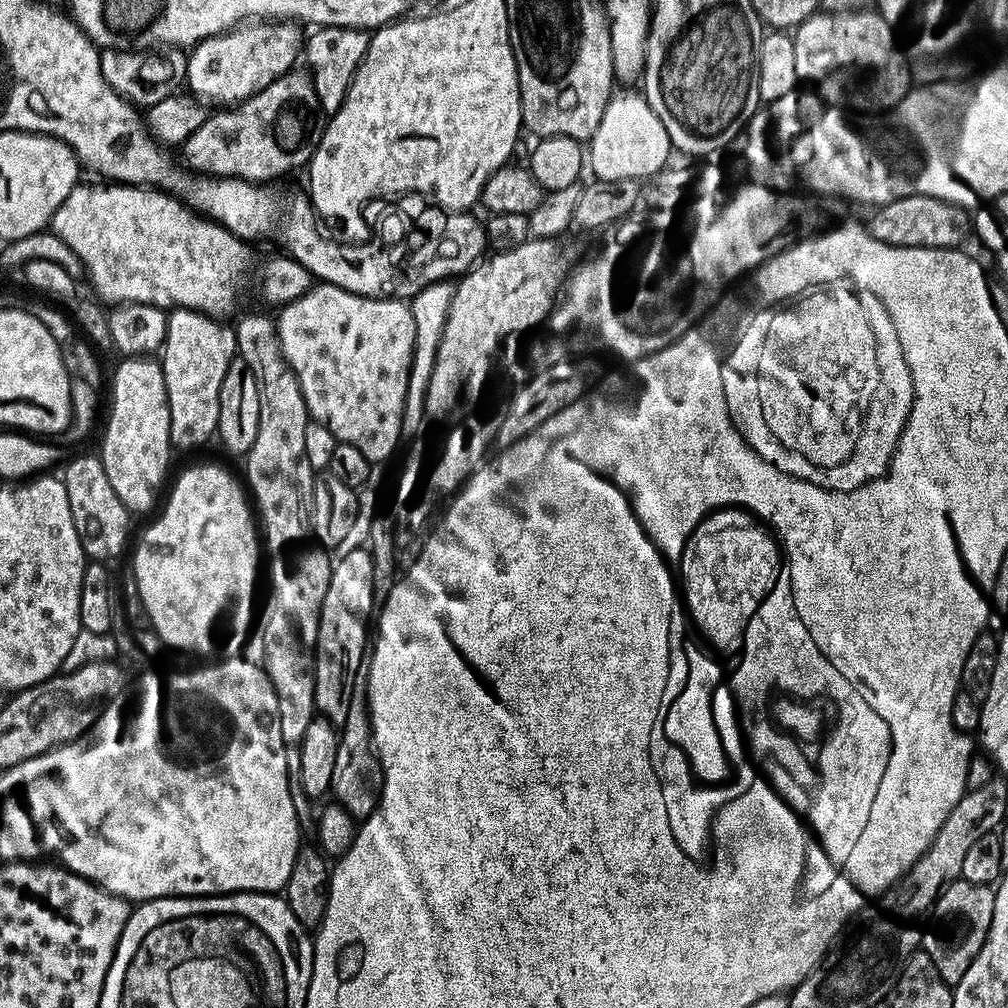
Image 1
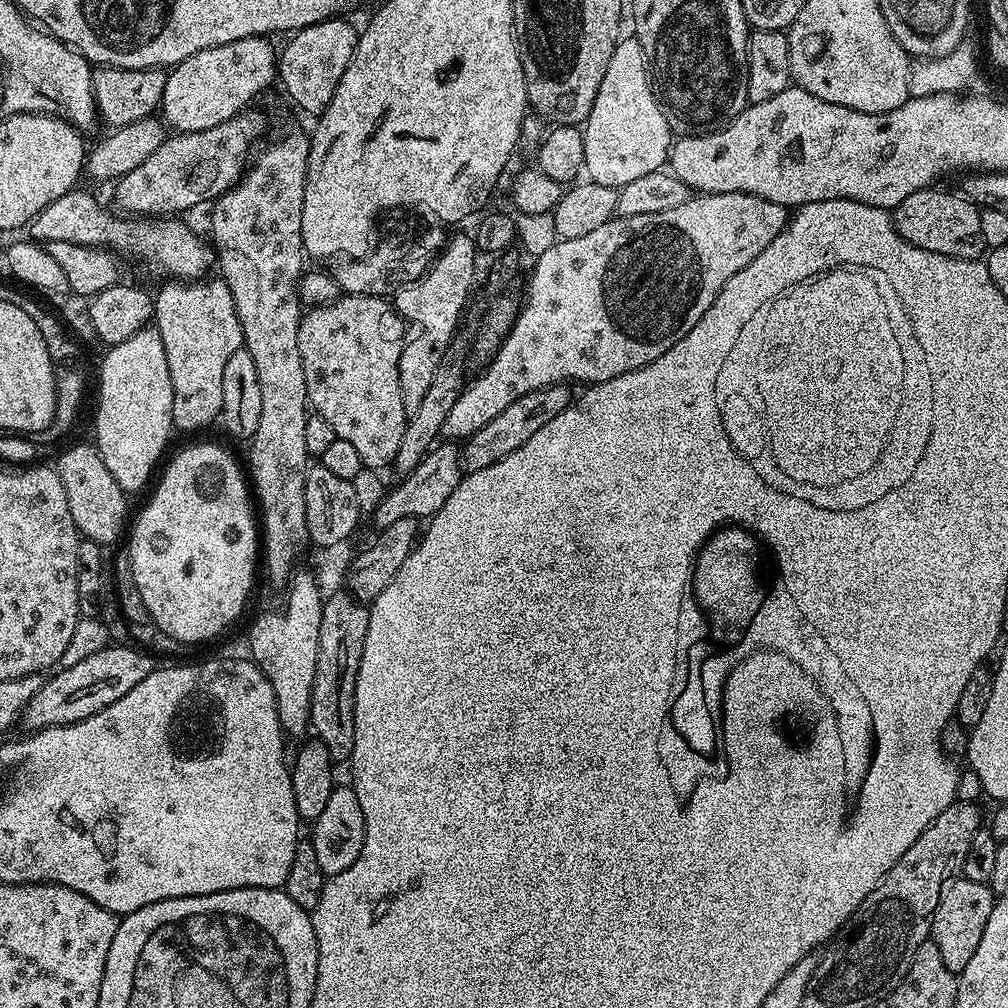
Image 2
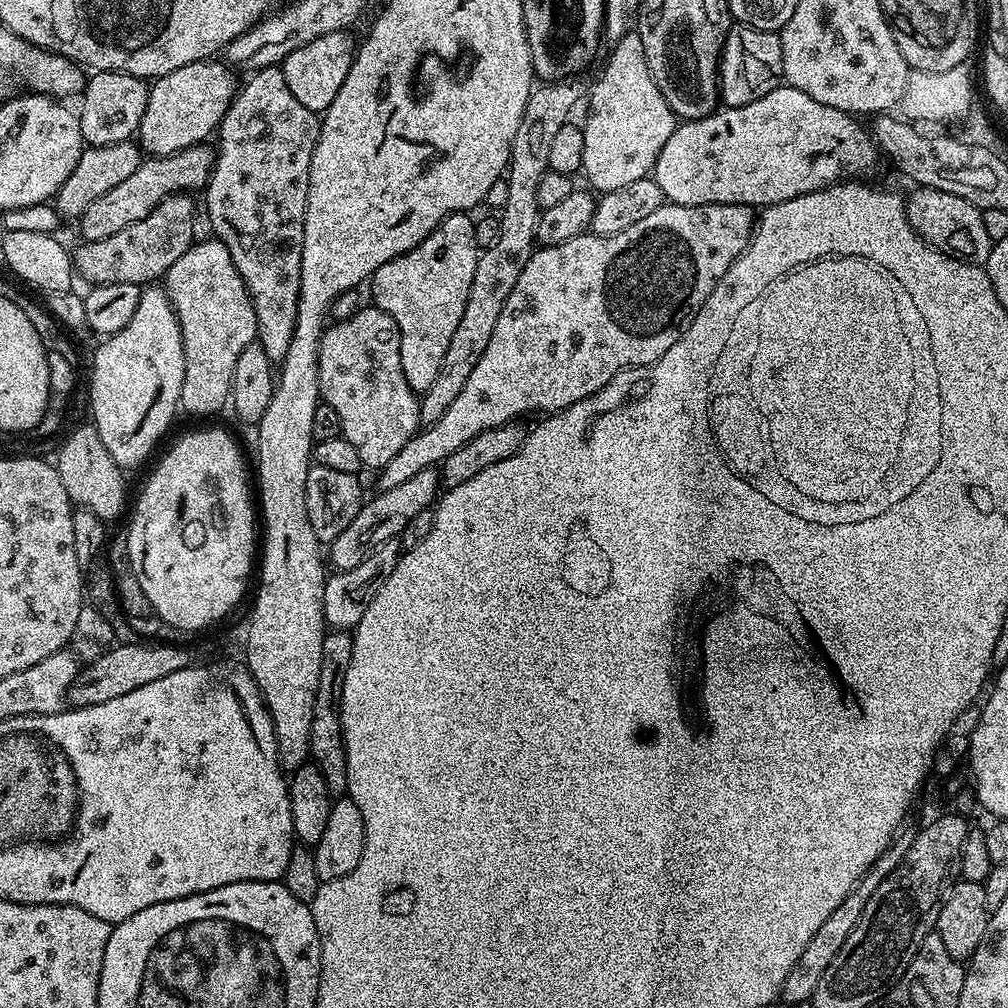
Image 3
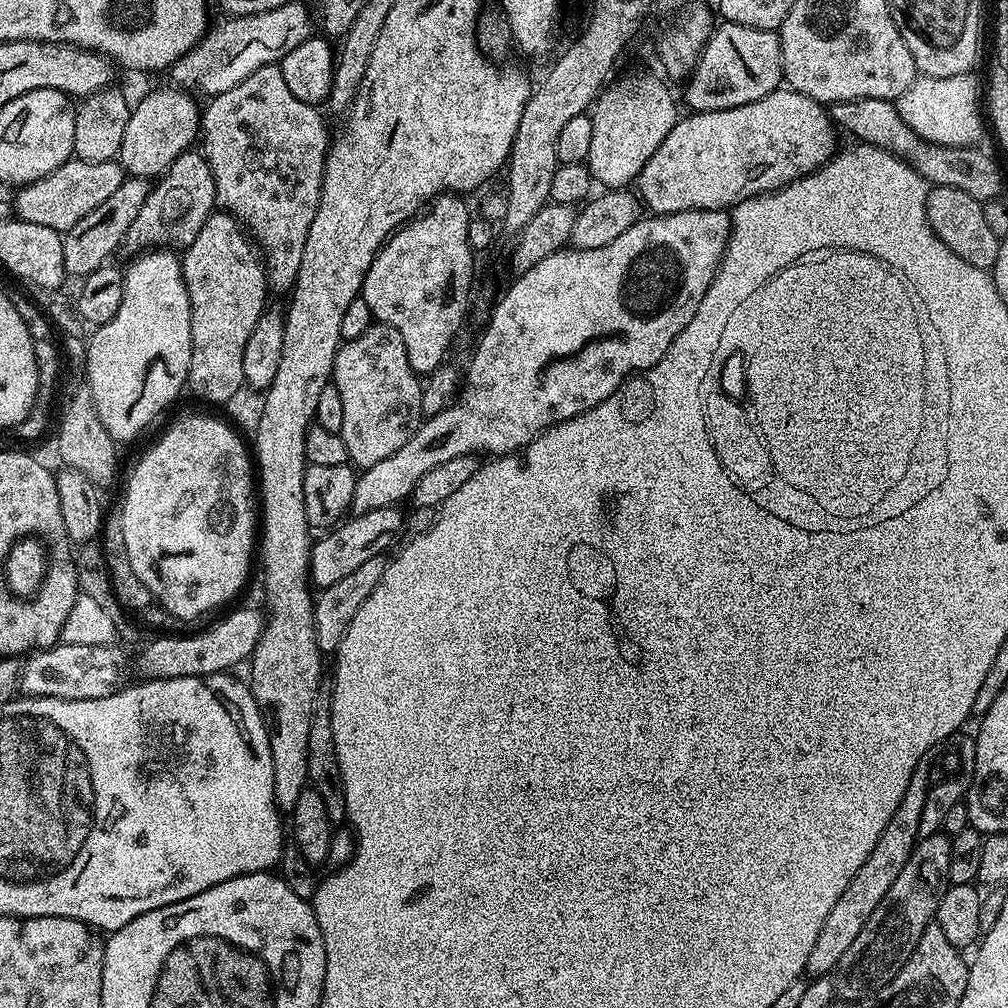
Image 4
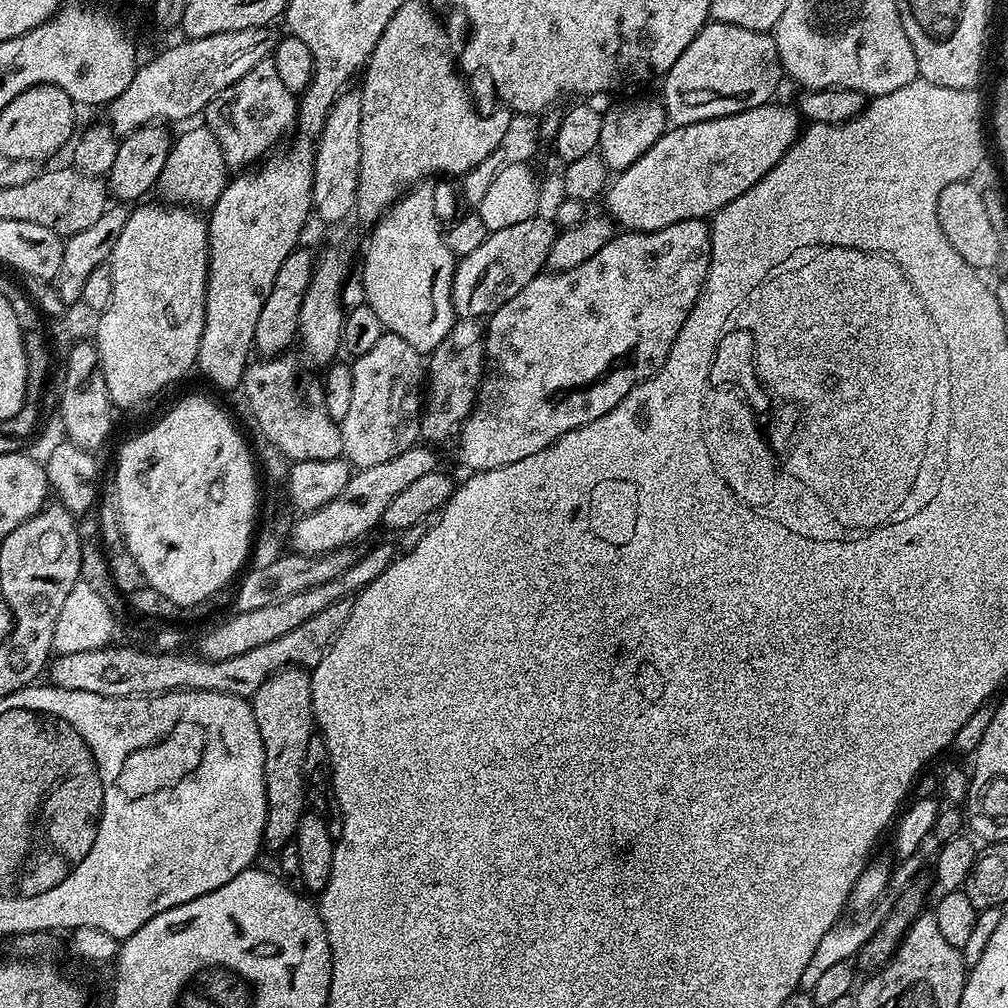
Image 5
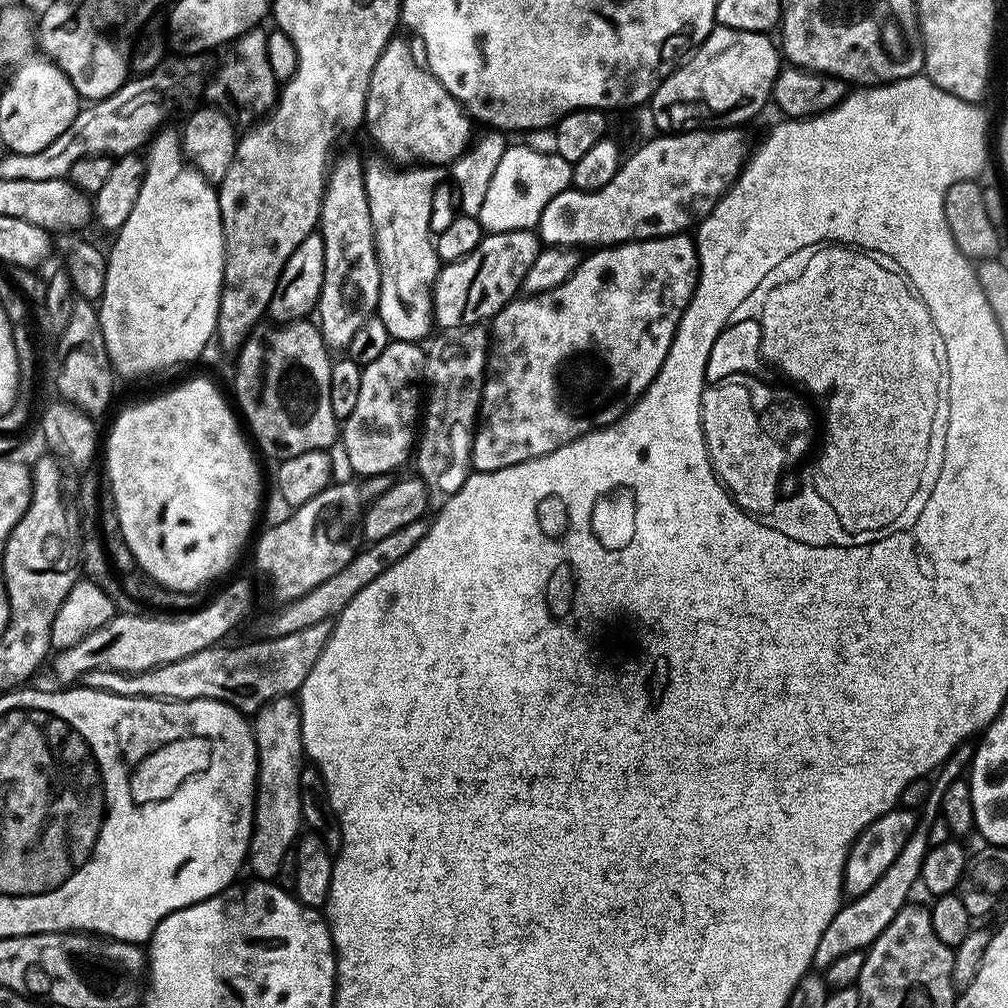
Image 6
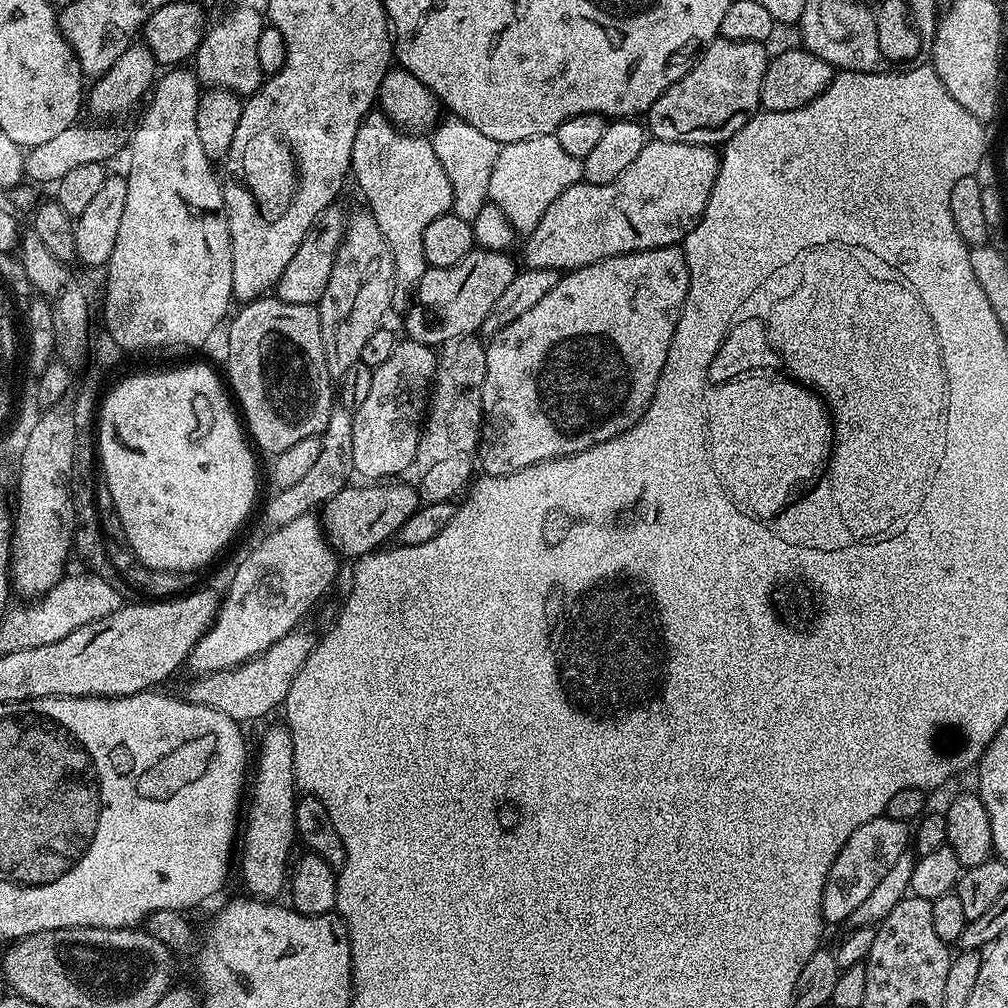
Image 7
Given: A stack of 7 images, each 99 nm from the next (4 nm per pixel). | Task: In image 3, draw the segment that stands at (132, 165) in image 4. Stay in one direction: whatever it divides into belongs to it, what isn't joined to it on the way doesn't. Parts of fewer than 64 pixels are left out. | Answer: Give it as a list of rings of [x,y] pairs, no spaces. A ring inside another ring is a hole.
[[[199,60],[198,63],[188,63],[169,75],[157,77],[151,83],[146,110],[137,129],[138,142],[147,155],[169,156],[172,153],[181,152],[182,149],[188,149],[190,145],[201,144],[209,139],[208,136],[211,133],[212,135],[215,133],[226,110],[229,109],[232,97],[238,90],[238,80],[235,80],[232,74],[233,69],[227,63],[218,61]]]

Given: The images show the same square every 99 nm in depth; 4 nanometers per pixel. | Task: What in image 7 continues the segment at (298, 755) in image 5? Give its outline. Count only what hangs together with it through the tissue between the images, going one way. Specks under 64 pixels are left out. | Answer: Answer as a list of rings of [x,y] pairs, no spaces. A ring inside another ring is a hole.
[[[277,722],[277,724],[272,724],[269,726],[268,729],[264,732],[264,737],[260,740],[260,758],[258,760],[258,764],[254,766],[254,772],[256,768],[256,781],[251,781],[250,784],[250,792],[252,788],[252,796],[256,801],[253,802],[252,806],[249,808],[247,807],[246,816],[248,812],[248,829],[243,829],[242,832],[242,840],[244,836],[244,857],[240,860],[240,876],[244,879],[244,884],[246,887],[249,888],[251,895],[258,900],[267,900],[269,902],[275,901],[277,899],[276,896],[279,894],[280,891],[285,891],[286,885],[289,883],[290,880],[290,860],[288,864],[288,855],[292,852],[292,843],[295,845],[297,843],[298,837],[296,834],[296,801],[298,799],[298,789],[296,787],[296,763],[294,762],[294,742],[292,741],[292,731],[287,728],[283,723]]]

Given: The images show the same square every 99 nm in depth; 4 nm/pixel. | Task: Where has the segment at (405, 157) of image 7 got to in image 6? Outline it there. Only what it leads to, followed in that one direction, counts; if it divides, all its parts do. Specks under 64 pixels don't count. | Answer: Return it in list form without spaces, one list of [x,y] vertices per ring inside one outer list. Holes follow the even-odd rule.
[[[375,155],[364,160],[366,194],[370,202],[370,218],[376,227],[376,253],[380,263],[380,289],[375,315],[386,322],[386,330],[393,340],[424,342],[429,339],[428,331],[432,332],[434,328],[432,287],[442,267],[432,228],[432,203],[436,200],[441,169],[436,166],[389,166],[383,155]]]

